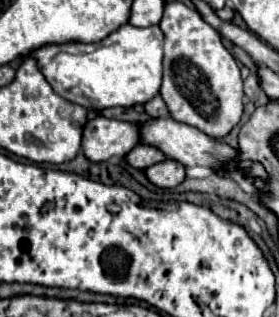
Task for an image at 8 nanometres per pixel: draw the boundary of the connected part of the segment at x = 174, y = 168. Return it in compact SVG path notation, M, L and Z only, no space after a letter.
M165 159L161 163L155 163L153 167L147 167L145 175L153 185L157 185L161 189L171 189L171 187L177 187L179 183L183 183L185 167L173 159Z

